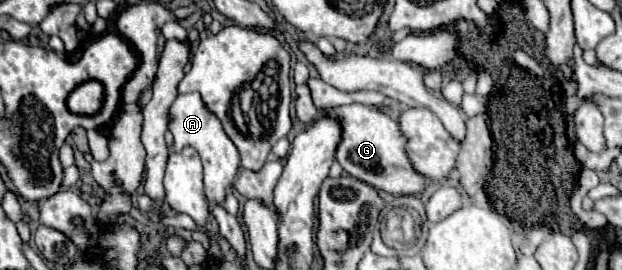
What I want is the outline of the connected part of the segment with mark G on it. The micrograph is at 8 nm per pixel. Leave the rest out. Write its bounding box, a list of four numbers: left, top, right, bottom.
[294,84,428,196]

